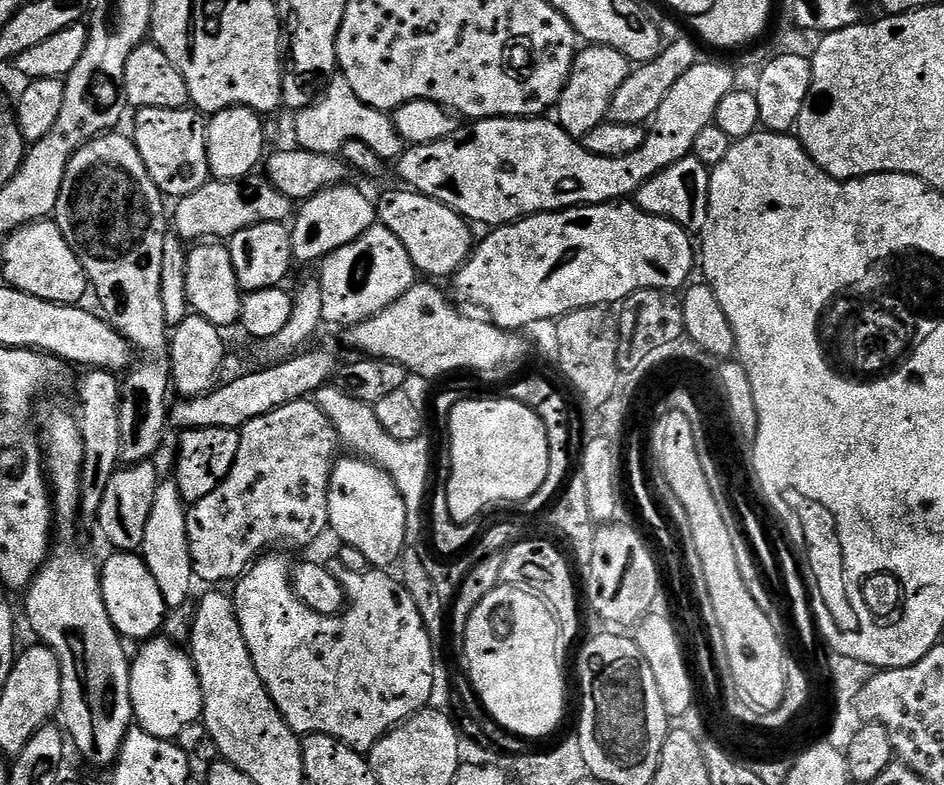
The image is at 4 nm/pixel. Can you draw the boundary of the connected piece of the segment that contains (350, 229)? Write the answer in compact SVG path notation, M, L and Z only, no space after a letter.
M345 182L322 190L316 196L303 201L295 213L290 231L292 233L293 261L315 265L324 261L334 250L354 242L366 230L370 230L377 223L376 206L364 192L351 188L351 183Z

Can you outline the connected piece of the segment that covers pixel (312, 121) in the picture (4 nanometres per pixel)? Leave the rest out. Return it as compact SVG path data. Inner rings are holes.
M343 78L333 79L316 103L308 108L299 109L295 116L295 143L314 154L334 156L343 153L346 142L361 140L366 142L366 146L376 149L381 160L395 162L400 159L406 147L391 115L379 112L377 108L366 106L362 102L362 98L358 98L358 94L354 94L354 90L350 90L350 86Z

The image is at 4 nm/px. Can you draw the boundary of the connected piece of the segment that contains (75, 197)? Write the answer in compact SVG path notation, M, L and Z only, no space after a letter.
M105 134L91 140L88 144L83 144L74 154L74 158L68 163L66 178L62 182L62 190L58 194L58 206L54 213L54 223L62 230L66 242L74 250L78 262L84 268L84 273L88 276L88 283L91 291L96 292L96 300L100 303L99 311L105 320L126 338L129 344L137 353L144 357L137 359L127 373L128 381L125 379L122 384L122 396L120 402L120 421L122 422L122 446L120 447L120 459L125 465L143 464L153 459L152 455L160 448L160 443L164 440L164 427L170 424L170 399L168 400L168 388L170 392L170 381L172 379L172 358L170 355L170 326L166 322L166 310L162 310L162 254L164 253L164 240L170 234L170 212L164 209L166 197L158 190L154 178L150 178L150 170L146 170L146 162L142 162L142 154L138 154L136 142L131 135L116 136L120 134Z

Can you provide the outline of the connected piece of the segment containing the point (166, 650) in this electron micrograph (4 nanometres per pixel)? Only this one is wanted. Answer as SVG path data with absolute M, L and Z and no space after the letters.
M153 638L139 645L140 653L130 660L130 698L135 723L154 738L175 741L183 728L204 715L202 686L192 665L191 655L183 647L165 638Z

